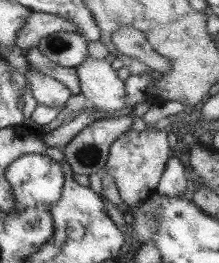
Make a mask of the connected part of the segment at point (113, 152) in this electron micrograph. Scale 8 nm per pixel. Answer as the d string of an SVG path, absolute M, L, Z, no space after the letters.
M146 127L142 131L129 130L110 143L103 172L114 179L121 201L131 209L148 200L155 193L159 178L167 160L172 156L167 143L168 128L155 130Z

